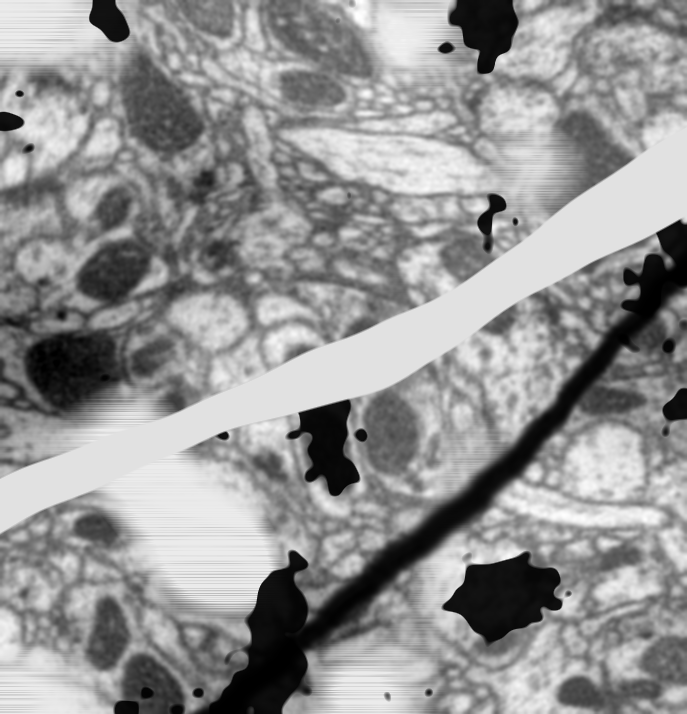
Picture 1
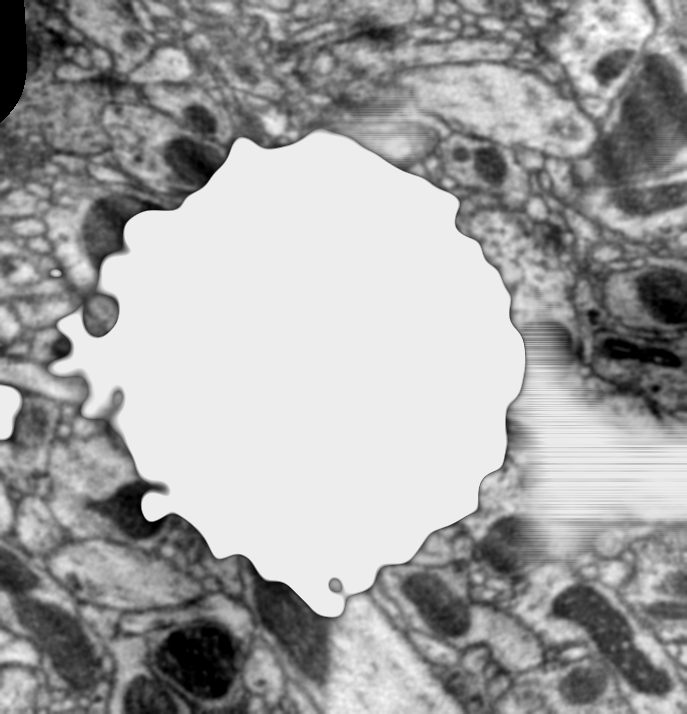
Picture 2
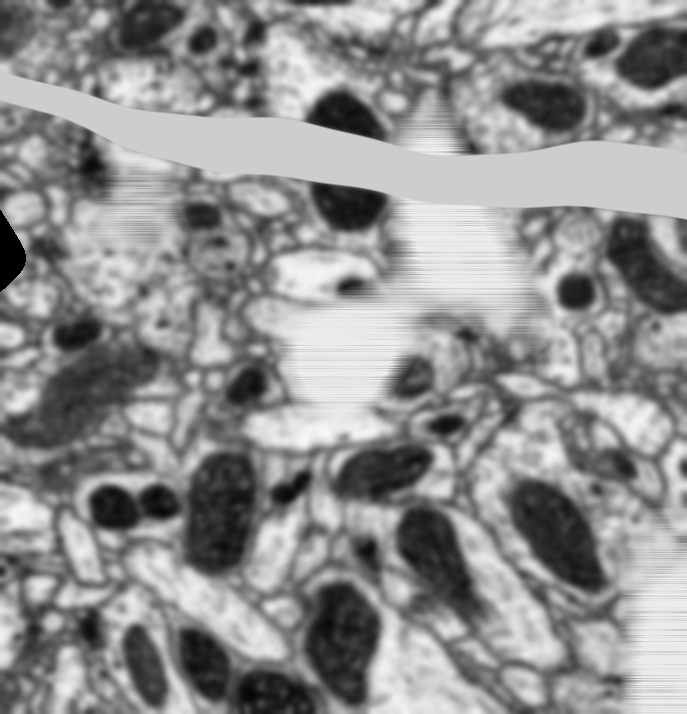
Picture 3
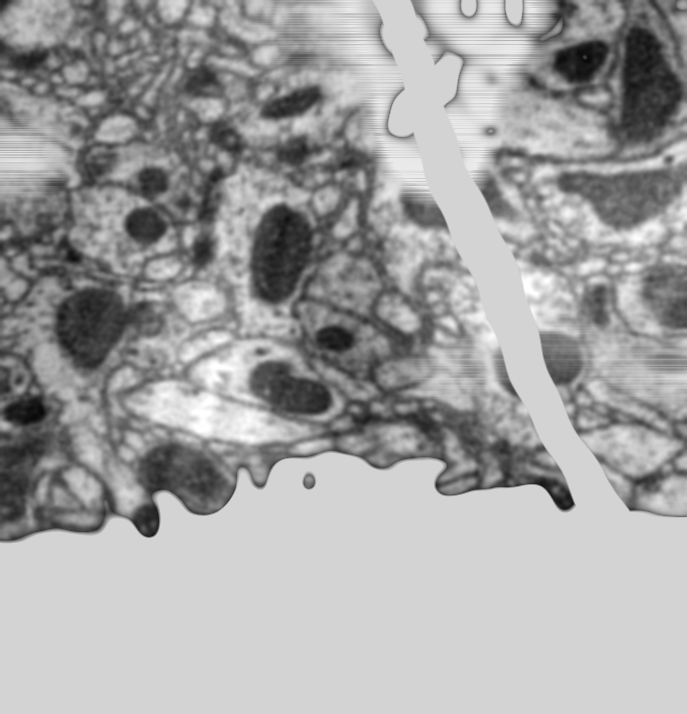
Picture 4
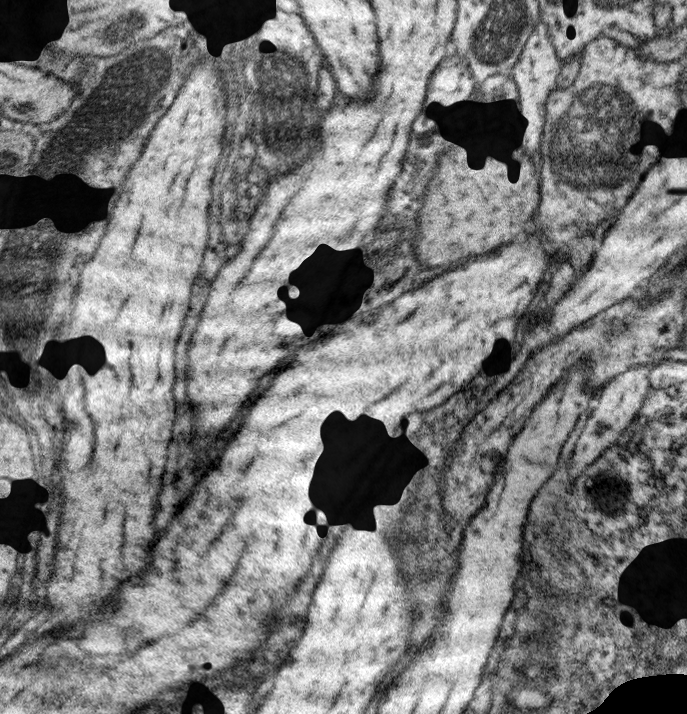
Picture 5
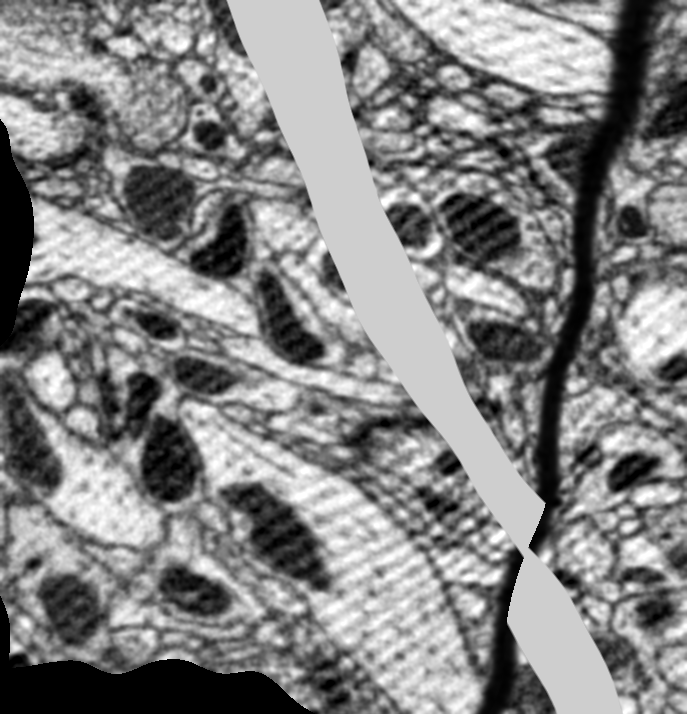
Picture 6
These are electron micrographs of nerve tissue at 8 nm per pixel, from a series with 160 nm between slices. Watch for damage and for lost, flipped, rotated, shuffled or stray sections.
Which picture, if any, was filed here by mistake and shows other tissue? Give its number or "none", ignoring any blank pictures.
5

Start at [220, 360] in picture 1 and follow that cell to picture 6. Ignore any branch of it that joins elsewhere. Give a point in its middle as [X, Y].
[353, 324]

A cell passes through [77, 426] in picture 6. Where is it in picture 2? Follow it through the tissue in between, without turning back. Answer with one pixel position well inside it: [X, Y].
[37, 528]

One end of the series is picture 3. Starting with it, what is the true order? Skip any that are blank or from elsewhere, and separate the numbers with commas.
3, 4, 2, 1, 6

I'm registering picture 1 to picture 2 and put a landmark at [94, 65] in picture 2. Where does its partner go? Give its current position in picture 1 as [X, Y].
[10, 178]

